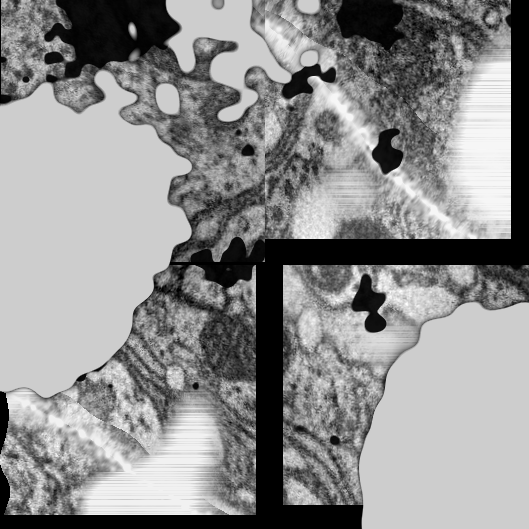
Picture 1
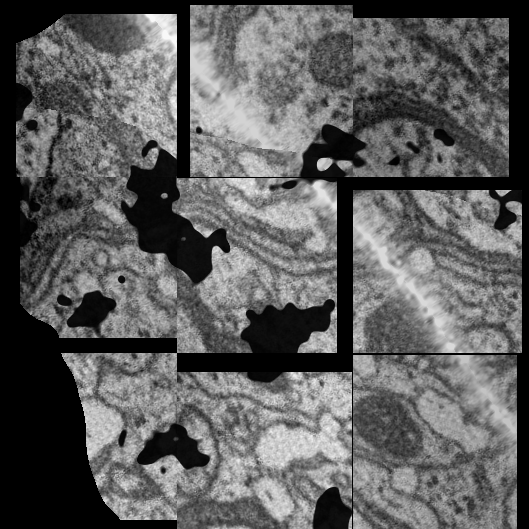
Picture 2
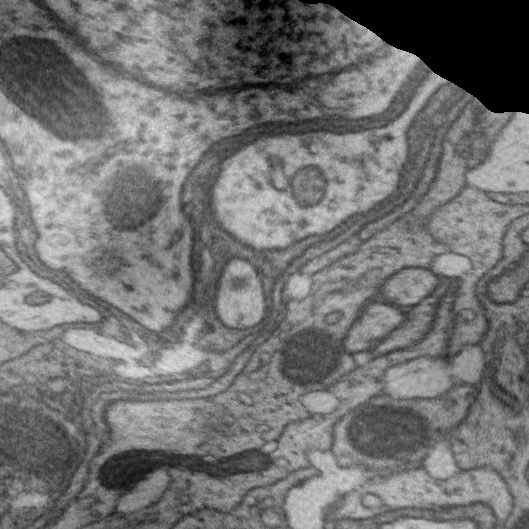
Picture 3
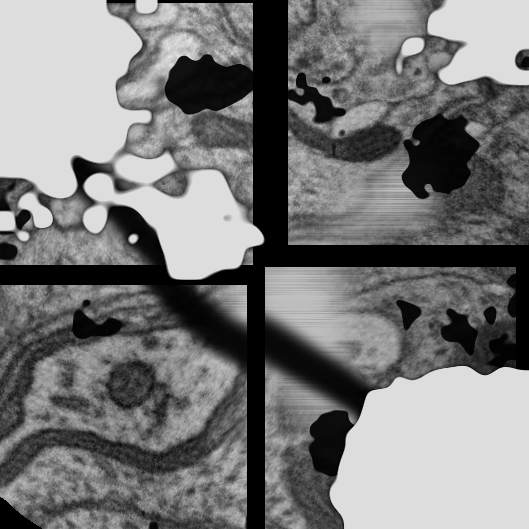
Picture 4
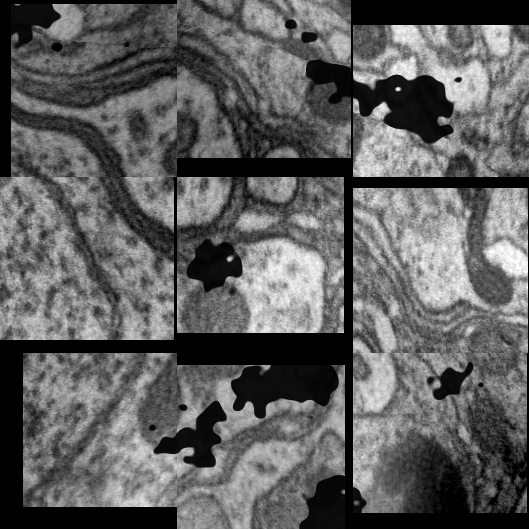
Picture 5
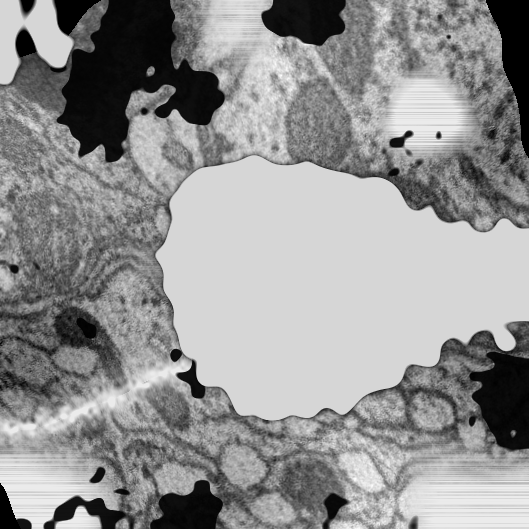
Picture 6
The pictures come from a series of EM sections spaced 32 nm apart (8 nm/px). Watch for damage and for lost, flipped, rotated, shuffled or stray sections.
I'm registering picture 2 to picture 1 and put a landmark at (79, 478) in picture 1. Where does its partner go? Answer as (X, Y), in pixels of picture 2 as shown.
(486, 121)

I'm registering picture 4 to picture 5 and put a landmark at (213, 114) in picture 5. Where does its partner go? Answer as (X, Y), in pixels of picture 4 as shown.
(141, 344)

